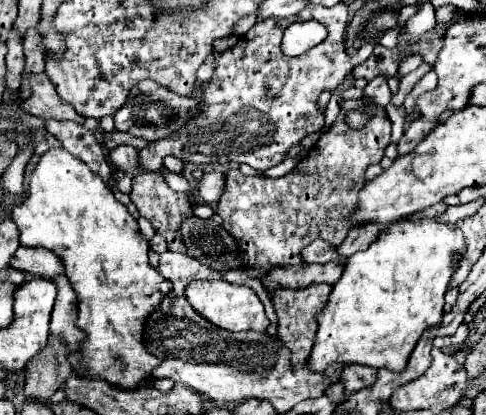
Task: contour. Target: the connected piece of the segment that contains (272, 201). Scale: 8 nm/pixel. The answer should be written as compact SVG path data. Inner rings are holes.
M361 99L341 101L339 113L343 115L335 119L329 131L323 133L317 145L307 153L305 159L297 163L291 173L279 179L269 179L263 175L247 177L239 169L231 169L227 173L227 189L217 203L217 213L223 217L223 227L227 229L227 233L231 233L231 237L237 241L245 265L257 265L257 269L273 269L273 265L301 265L301 251L311 241L321 237L333 247L339 247L343 243L349 231L349 213L357 209L357 195L359 189L365 185L365 169L371 163L379 163L385 147L391 143L391 121L383 107L369 105L375 115L363 129L357 131L345 123L345 113L349 113L351 109L367 109L367 105Z

